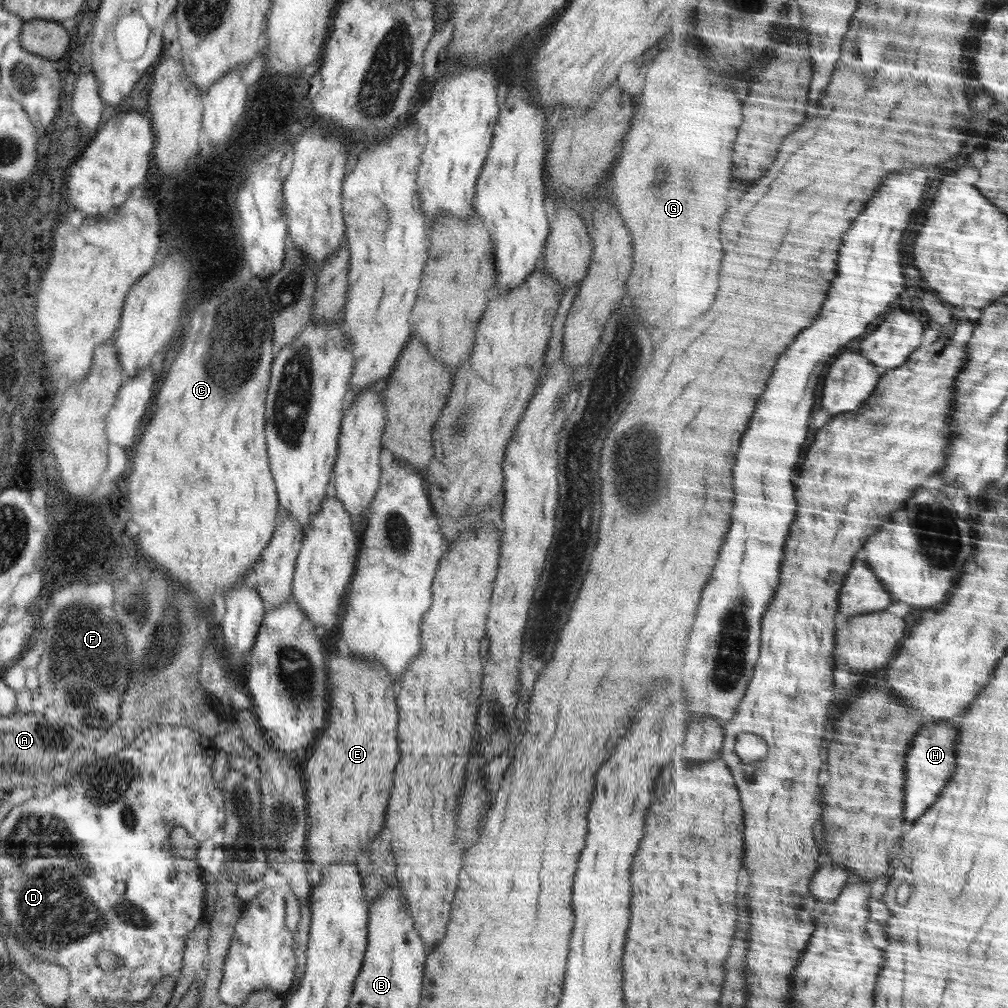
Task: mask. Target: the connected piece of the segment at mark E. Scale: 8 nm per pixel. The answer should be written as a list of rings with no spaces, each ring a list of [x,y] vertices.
[[[330,654],[328,658],[328,678],[330,678],[330,712],[328,712],[328,724],[326,728],[317,734],[314,741],[314,750],[300,764],[303,780],[305,782],[305,796],[307,797],[307,842],[308,846],[308,866],[310,869],[317,869],[321,876],[325,873],[327,866],[338,863],[348,863],[356,867],[357,858],[360,856],[361,848],[367,845],[380,831],[384,828],[385,818],[387,816],[387,808],[389,796],[393,787],[394,769],[400,761],[399,740],[397,735],[397,726],[399,721],[399,710],[395,699],[394,681],[390,678],[390,674],[386,674],[386,670],[382,670],[382,666],[378,662],[370,662],[370,660],[356,660],[351,654]]]

